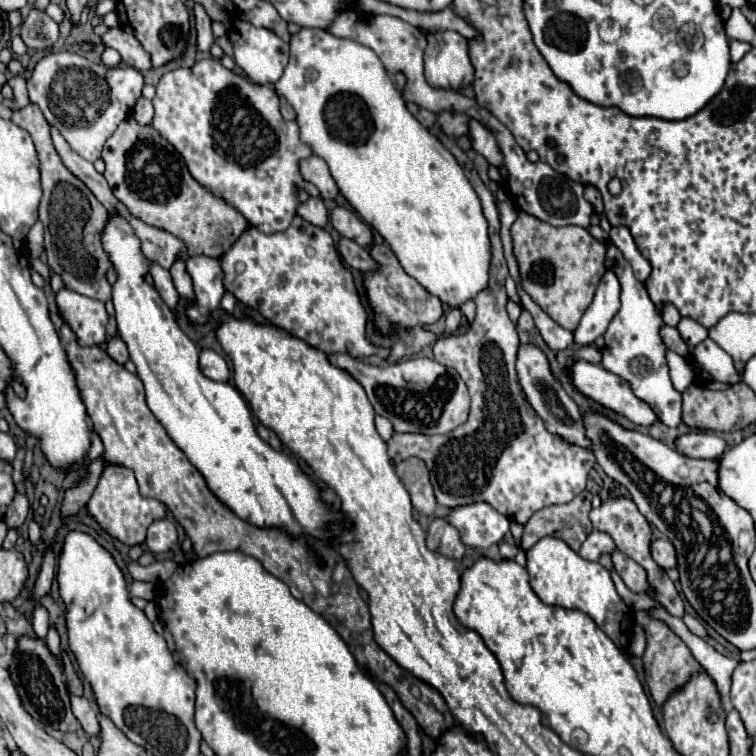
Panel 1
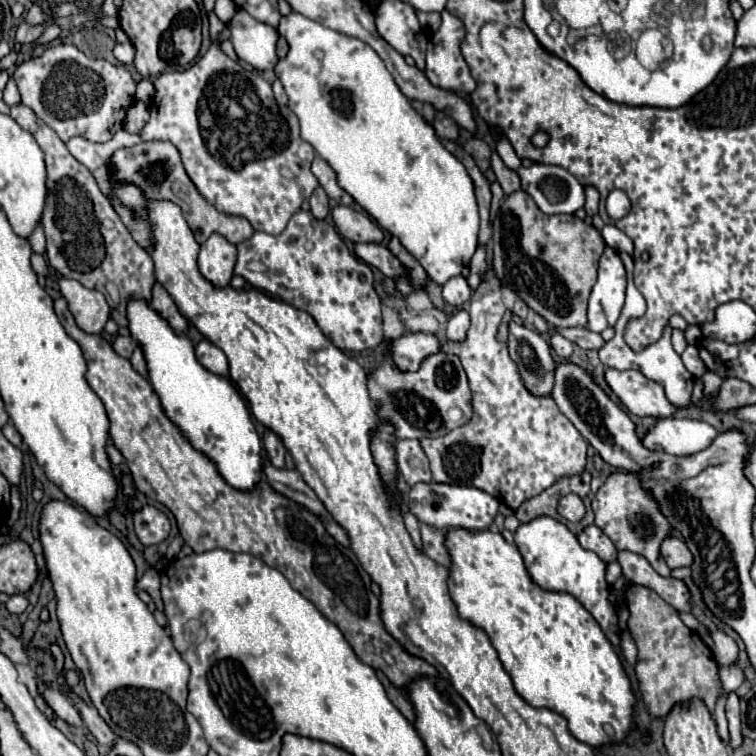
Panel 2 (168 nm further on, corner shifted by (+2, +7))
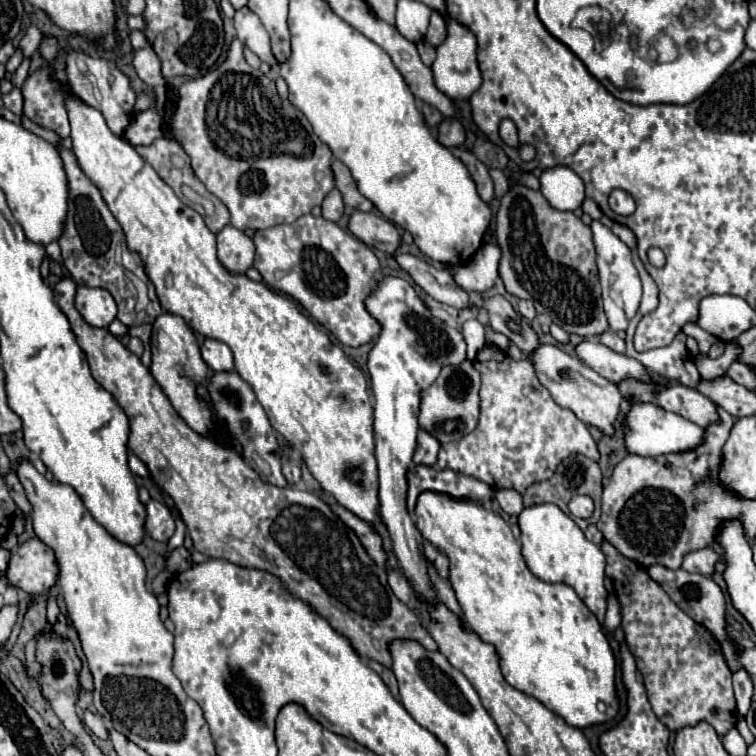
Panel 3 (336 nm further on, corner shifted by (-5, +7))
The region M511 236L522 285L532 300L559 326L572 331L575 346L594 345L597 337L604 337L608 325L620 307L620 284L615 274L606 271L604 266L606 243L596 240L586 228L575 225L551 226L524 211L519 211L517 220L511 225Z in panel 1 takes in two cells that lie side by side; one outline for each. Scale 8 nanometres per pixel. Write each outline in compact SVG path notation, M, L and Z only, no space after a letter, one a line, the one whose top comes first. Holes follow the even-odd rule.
M519 211L511 225L511 236L525 292L559 326L575 331L606 272L606 243L596 240L586 228L551 226L524 211Z
M613 272L601 277L593 301L583 313L579 325L572 331L577 347L594 345L597 337L604 337L607 327L620 307L620 284Z

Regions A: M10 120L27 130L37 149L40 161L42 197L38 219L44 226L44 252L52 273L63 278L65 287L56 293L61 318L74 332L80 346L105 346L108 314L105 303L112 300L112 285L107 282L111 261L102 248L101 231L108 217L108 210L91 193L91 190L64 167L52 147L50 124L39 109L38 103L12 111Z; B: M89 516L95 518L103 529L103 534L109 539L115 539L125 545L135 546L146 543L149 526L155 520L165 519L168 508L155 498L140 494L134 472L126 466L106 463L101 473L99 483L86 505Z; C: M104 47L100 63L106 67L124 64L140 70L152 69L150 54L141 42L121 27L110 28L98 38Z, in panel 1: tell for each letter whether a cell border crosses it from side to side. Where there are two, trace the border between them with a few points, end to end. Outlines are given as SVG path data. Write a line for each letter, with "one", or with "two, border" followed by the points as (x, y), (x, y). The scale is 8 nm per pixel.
A: two, border (65, 287), (83, 295), (99, 299), (104, 303)
B: one
C: two, border (104, 49), (112, 47), (120, 56), (122, 63)

